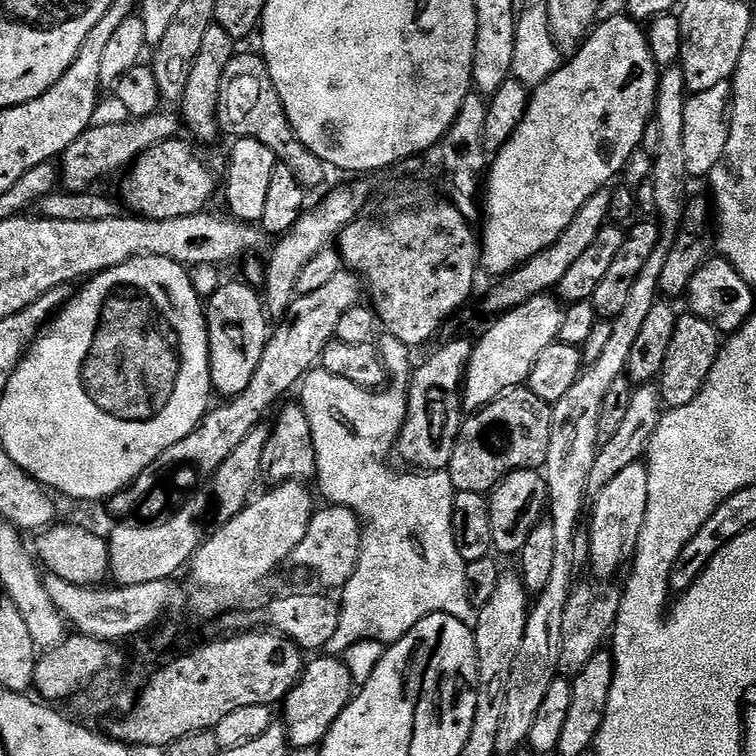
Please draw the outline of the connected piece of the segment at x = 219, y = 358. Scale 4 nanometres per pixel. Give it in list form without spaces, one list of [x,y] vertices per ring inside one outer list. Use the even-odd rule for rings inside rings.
[[[246,282],[239,283],[222,285],[206,300],[212,386],[224,398],[238,397],[249,386],[270,335],[270,320],[261,293]]]

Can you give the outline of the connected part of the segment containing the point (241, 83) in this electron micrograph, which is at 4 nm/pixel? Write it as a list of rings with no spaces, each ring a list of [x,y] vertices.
[[[246,52],[233,56],[230,66],[226,66],[226,74],[222,78],[220,97],[218,98],[218,110],[216,118],[221,133],[229,137],[239,138],[252,136],[262,146],[267,146],[276,155],[277,161],[290,166],[294,178],[306,190],[316,188],[330,175],[329,169],[315,156],[294,134],[286,116],[285,107],[282,106],[281,98],[273,90],[268,78],[268,67],[264,62],[263,55],[254,52]]]

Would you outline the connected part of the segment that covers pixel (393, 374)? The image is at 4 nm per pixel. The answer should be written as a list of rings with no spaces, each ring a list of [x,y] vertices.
[[[387,334],[379,337],[378,347],[380,357],[384,360],[387,379],[390,381],[383,390],[345,386],[337,382],[334,374],[323,370],[308,372],[298,388],[299,403],[303,405],[310,422],[310,430],[314,432],[315,483],[320,483],[320,492],[328,499],[325,501],[329,505],[349,508],[362,525],[358,566],[342,589],[344,600],[339,601],[338,630],[322,649],[323,655],[337,658],[343,657],[344,653],[350,650],[350,646],[363,640],[377,640],[385,646],[395,645],[411,628],[418,626],[422,618],[435,612],[450,614],[470,629],[475,629],[478,615],[477,609],[472,607],[467,597],[464,585],[464,559],[462,554],[458,554],[458,546],[454,546],[452,511],[457,491],[452,485],[452,479],[448,477],[447,471],[395,472],[388,461],[394,456],[394,449],[406,418],[408,381],[414,371],[413,353],[408,345]]]

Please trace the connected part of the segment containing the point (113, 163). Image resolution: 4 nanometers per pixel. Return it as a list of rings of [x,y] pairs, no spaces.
[[[161,110],[149,116],[124,118],[121,124],[93,123],[92,127],[78,134],[70,146],[66,146],[59,161],[63,191],[86,192],[95,189],[99,180],[104,180],[115,172],[123,173],[146,150],[167,140],[177,139],[182,132],[182,120],[175,111],[172,112]]]

